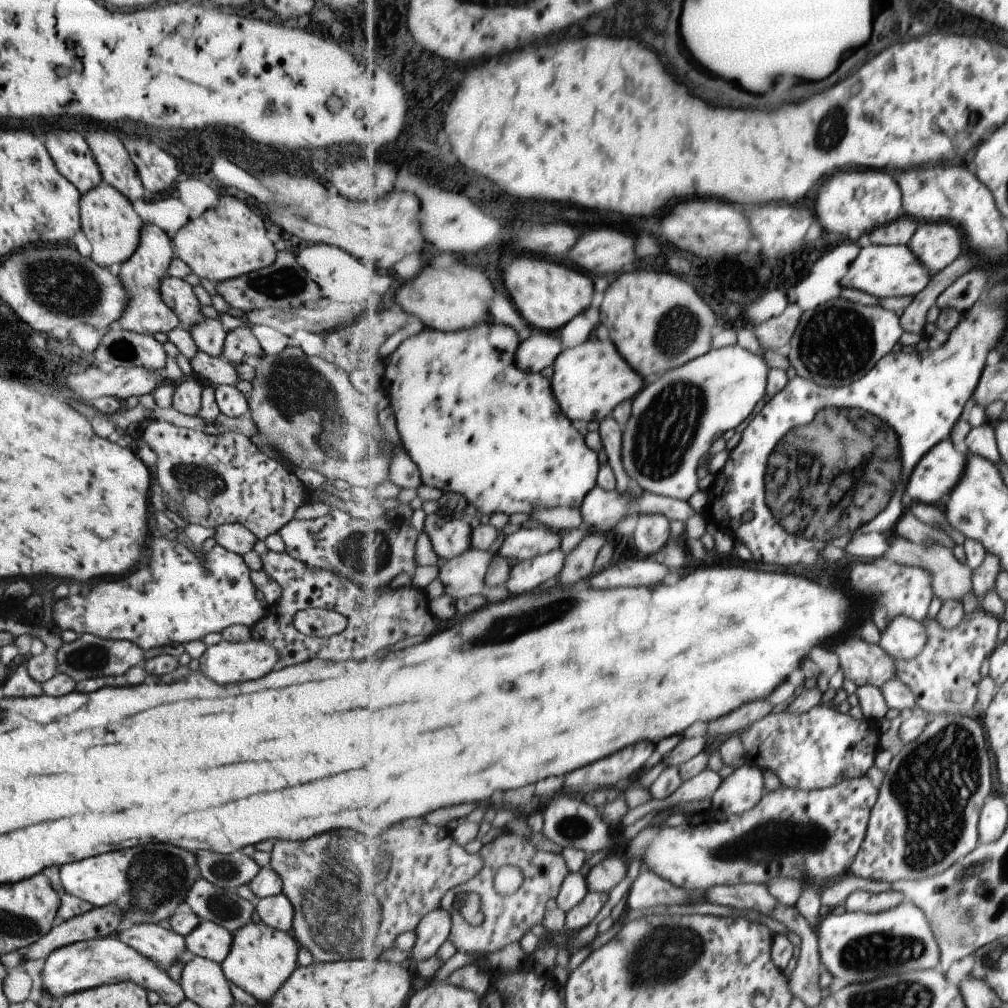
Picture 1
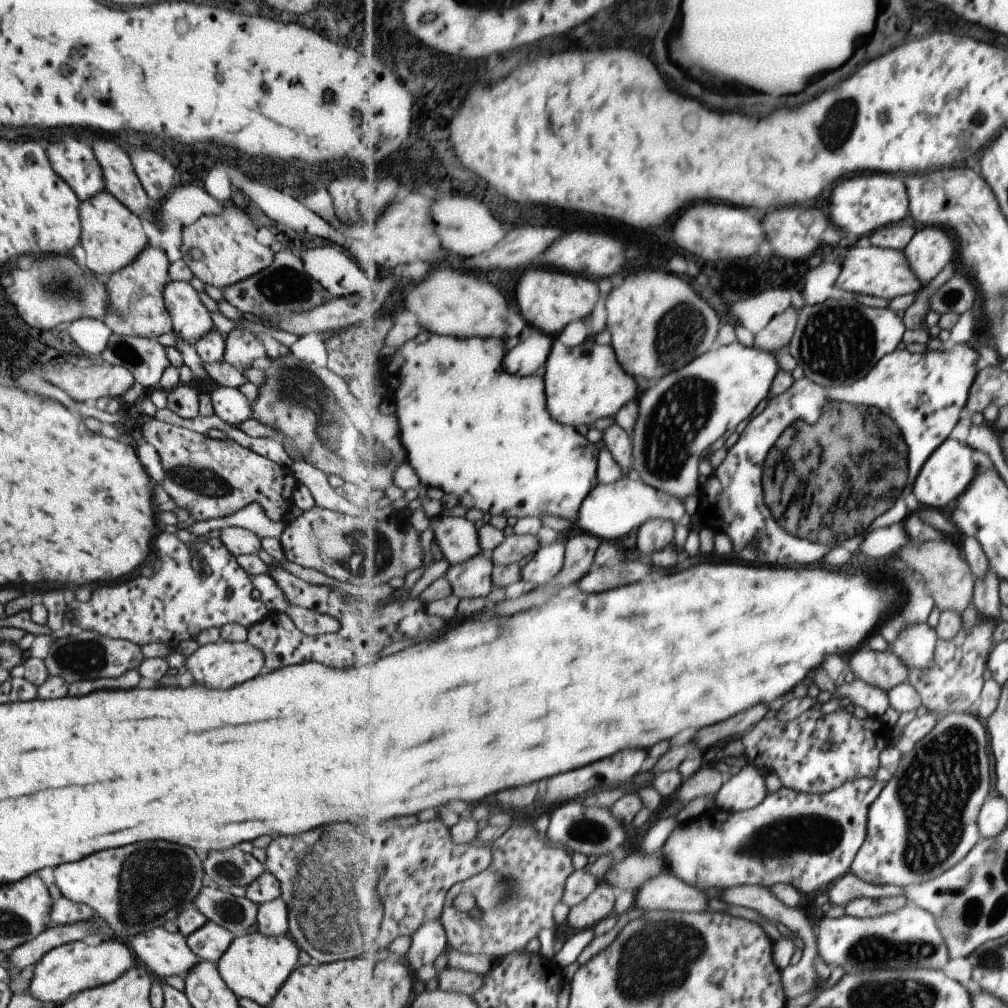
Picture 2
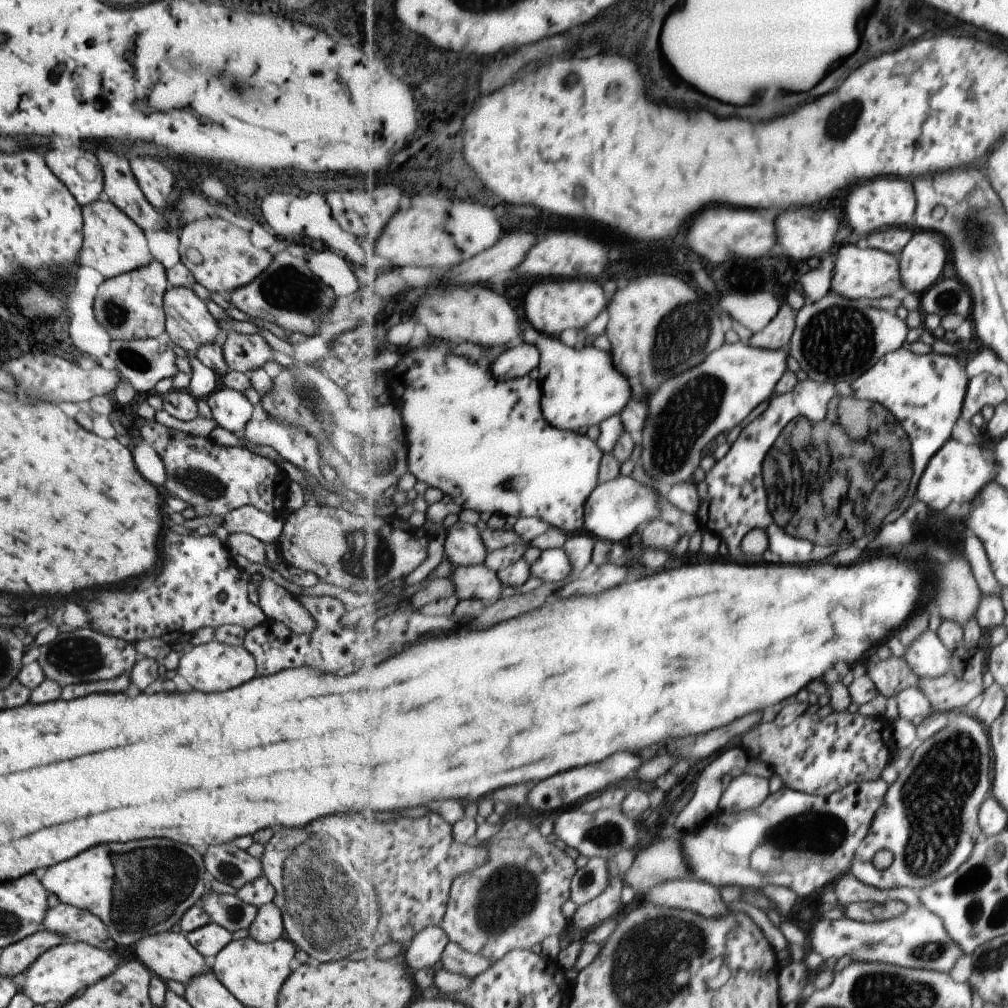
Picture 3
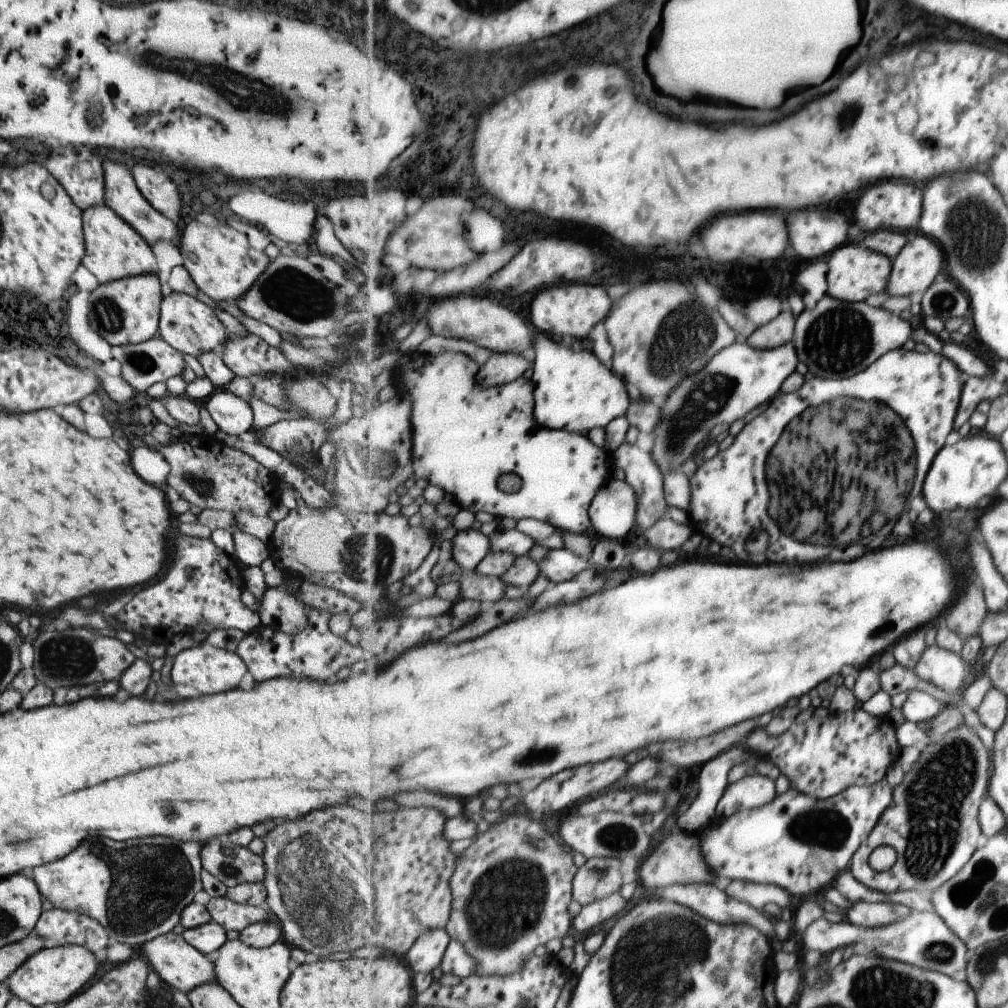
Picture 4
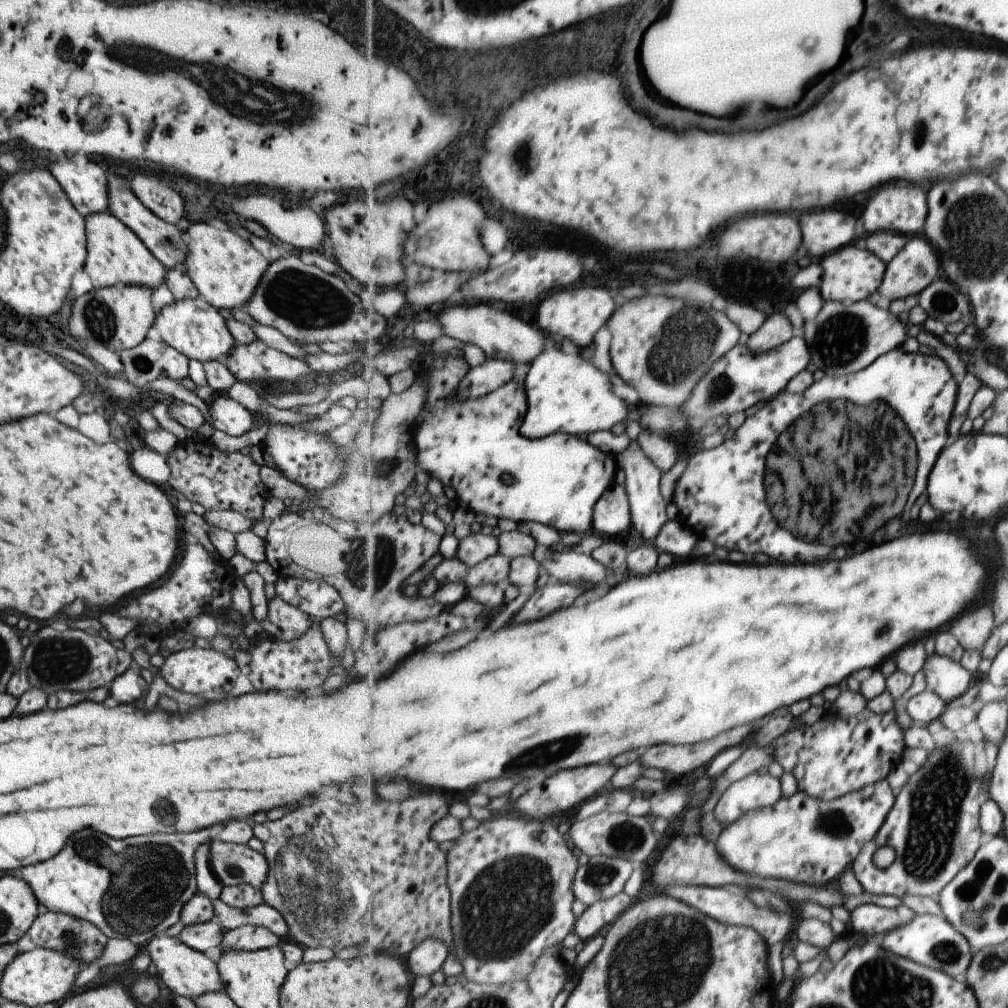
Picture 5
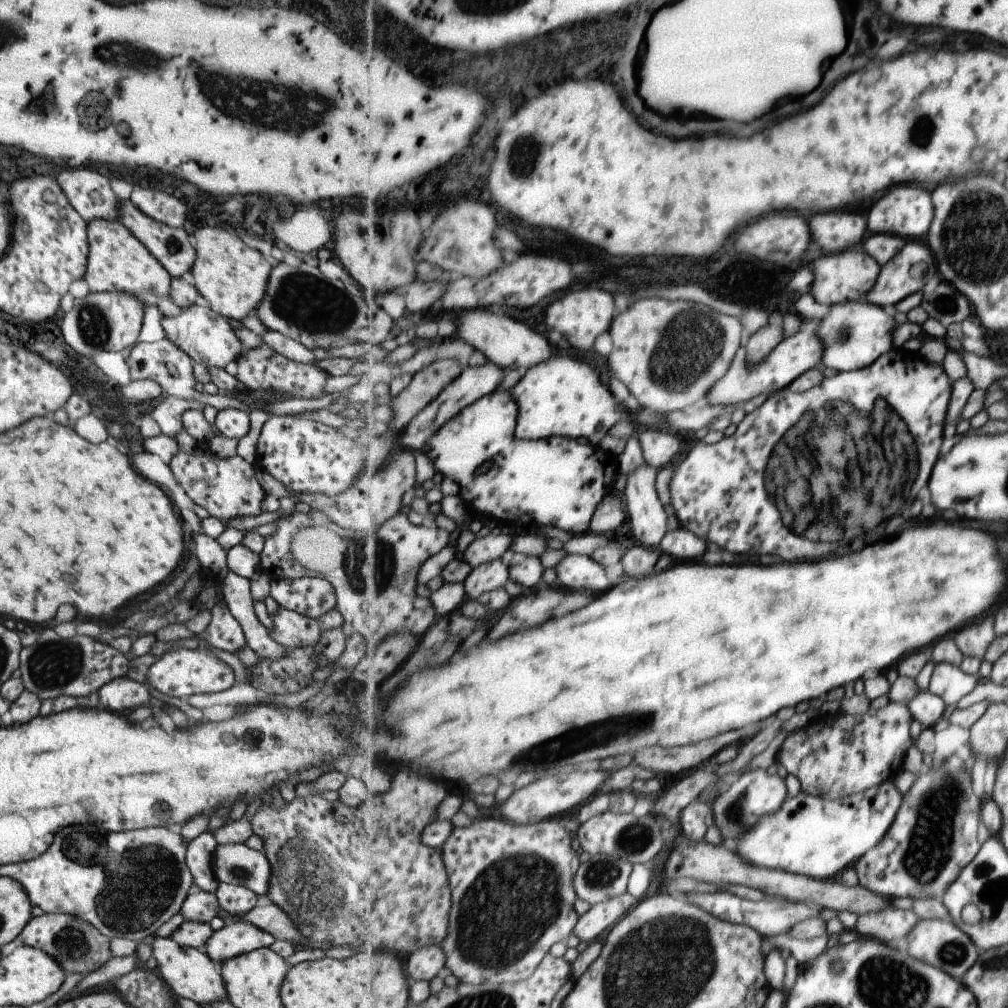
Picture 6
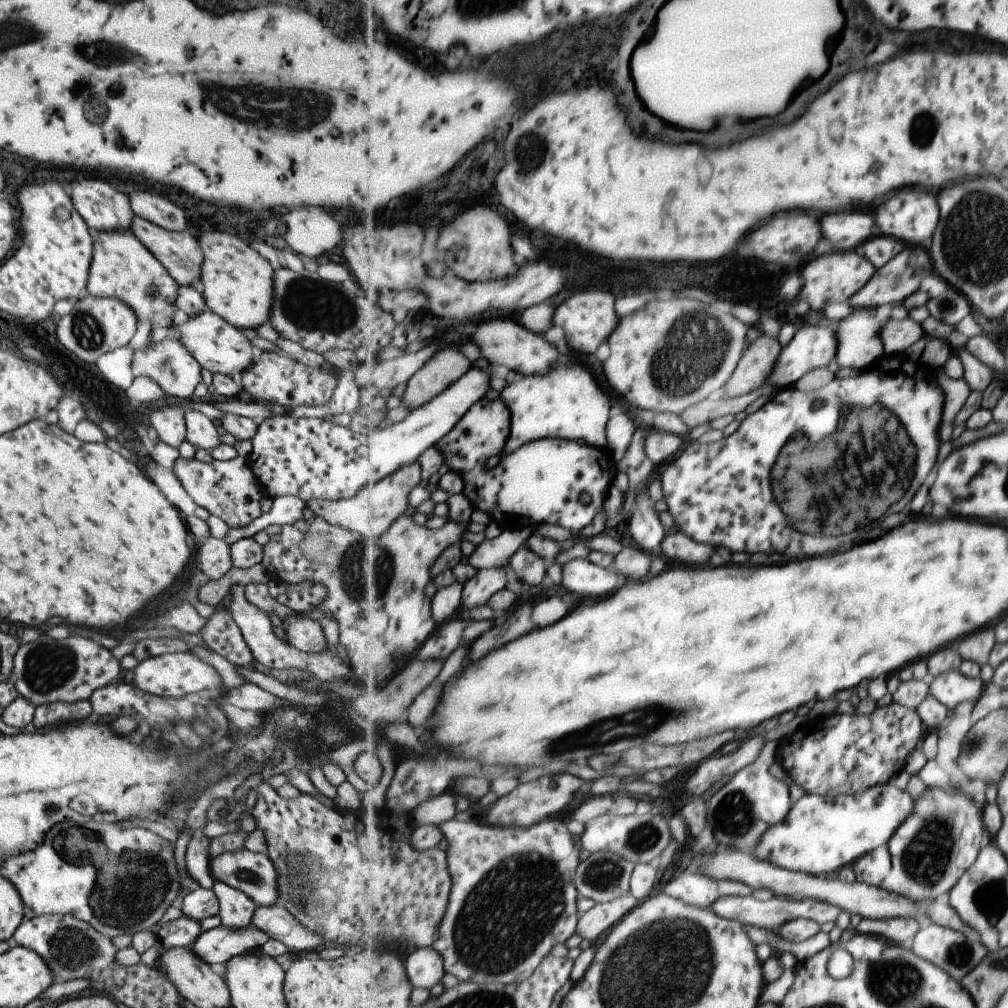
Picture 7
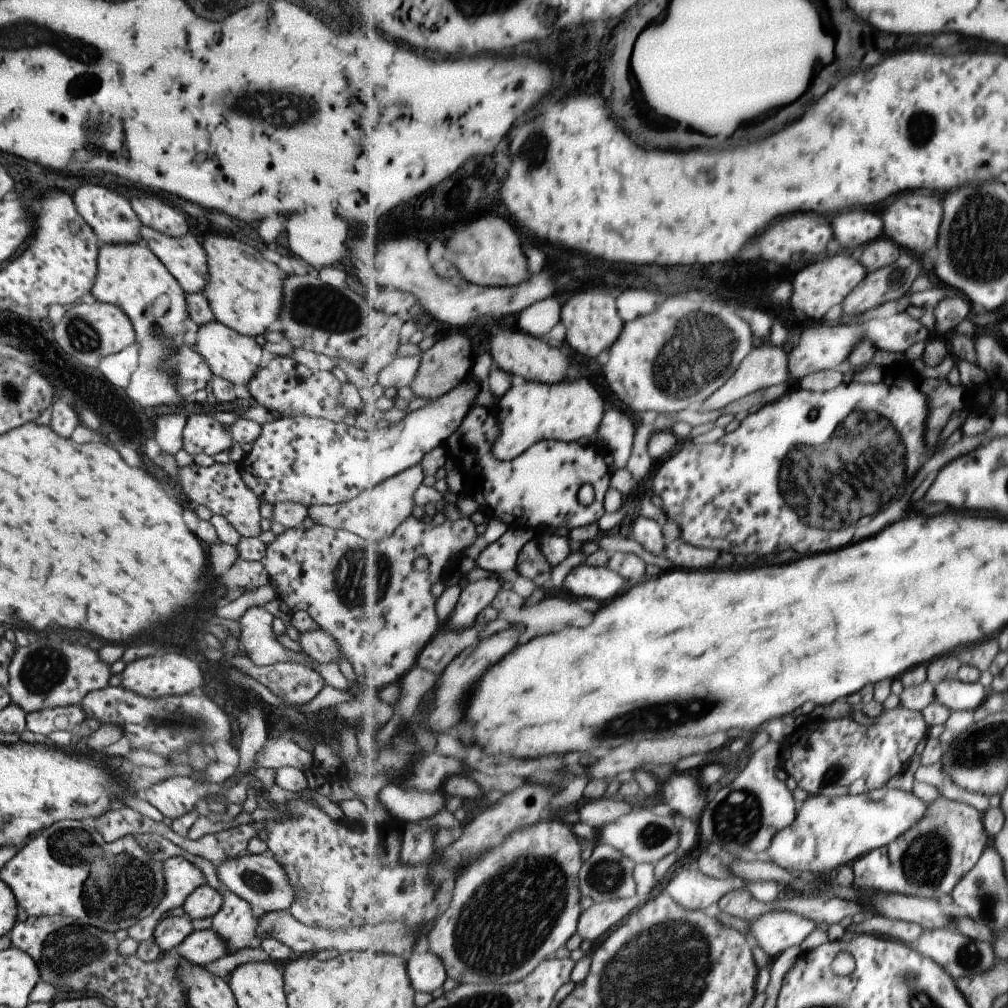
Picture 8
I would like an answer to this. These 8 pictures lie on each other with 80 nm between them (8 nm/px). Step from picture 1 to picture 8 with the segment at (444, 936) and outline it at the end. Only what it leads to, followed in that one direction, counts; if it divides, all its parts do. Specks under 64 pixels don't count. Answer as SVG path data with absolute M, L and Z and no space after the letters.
M431 950L411 954L409 974L413 978L413 986L417 986L416 992L426 993L441 988L449 975L442 958Z

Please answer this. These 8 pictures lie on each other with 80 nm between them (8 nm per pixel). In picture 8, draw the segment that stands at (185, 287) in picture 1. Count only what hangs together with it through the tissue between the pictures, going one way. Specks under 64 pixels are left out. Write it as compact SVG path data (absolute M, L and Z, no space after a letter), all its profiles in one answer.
M215 319L197 327L196 339L191 348L201 355L213 375L224 378L233 384L239 384L239 386L246 386L265 358L263 350L251 337L231 330Z

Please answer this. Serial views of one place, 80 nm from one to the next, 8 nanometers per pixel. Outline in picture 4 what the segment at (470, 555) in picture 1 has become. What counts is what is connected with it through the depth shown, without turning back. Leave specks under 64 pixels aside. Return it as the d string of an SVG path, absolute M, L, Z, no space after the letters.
M477 569L464 572L459 582L463 599L496 603L505 596L506 584L502 577L484 575Z

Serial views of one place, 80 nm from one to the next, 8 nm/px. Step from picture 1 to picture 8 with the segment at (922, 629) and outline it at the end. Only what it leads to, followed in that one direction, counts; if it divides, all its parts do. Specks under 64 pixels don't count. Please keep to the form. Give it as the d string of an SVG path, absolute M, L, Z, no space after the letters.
M959 676L948 678L935 685L936 698L952 711L979 708L986 701L987 690L981 682L963 682Z

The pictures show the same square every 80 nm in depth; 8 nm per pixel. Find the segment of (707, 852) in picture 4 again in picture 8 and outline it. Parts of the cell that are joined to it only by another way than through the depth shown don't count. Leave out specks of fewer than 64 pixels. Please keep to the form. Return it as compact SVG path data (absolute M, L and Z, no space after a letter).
M886 785L858 795L833 798L825 795L809 795L809 798L801 804L795 822L773 837L773 846L769 845L767 853L770 860L779 866L793 872L803 872L804 875L839 870L872 850L891 845L912 829L912 826L919 825L923 818L927 817L929 808L931 807L917 798L913 792L889 788Z

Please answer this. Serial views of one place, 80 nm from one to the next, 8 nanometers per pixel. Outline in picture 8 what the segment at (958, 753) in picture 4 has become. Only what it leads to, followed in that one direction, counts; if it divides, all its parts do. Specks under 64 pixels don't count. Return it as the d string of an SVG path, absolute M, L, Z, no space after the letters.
M943 795L928 806L931 808L927 817L919 825L912 826L891 845L872 850L852 863L856 876L853 885L926 899L952 894L960 880L980 861L989 842L983 813L977 807Z

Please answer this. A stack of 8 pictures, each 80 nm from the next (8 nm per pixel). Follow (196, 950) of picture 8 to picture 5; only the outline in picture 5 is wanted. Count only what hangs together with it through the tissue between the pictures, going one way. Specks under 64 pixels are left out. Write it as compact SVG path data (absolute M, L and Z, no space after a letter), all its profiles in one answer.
M243 925L236 929L223 932L220 942L220 951L233 949L234 951L254 951L275 946L278 936L275 936L265 927L255 925Z

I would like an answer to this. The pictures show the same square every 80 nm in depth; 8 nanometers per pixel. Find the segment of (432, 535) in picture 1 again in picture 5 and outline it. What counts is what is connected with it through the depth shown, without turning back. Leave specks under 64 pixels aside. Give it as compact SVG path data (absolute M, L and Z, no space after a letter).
M471 534L465 540L460 540L456 556L470 568L478 566L491 556L500 553L498 534Z

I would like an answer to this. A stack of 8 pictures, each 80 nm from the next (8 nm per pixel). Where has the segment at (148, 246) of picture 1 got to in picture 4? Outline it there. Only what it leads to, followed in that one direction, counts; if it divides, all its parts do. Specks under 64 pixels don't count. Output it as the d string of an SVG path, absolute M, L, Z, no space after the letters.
M158 273L138 274L103 282L91 291L88 299L89 326L111 347L143 342L158 332L162 297Z

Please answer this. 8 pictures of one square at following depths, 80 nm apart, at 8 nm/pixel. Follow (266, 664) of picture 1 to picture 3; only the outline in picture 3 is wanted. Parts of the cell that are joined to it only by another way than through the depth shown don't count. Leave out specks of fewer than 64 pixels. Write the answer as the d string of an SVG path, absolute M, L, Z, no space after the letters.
M212 640L192 646L188 652L184 652L176 670L176 674L181 675L195 690L221 692L251 680L256 674L256 664L253 655L243 645L231 646Z

